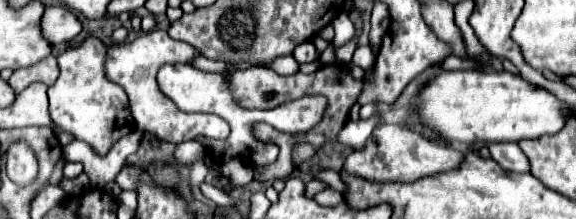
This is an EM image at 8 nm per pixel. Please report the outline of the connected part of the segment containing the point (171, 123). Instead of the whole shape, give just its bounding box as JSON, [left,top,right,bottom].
[107,29,229,143]

